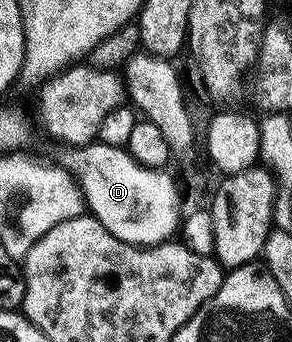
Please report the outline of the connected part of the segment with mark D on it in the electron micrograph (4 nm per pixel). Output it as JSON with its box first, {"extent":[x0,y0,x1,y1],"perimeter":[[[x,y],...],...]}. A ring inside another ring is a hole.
{"extent":[64,140,183,246],"perimeter":[[[99,140],[88,146],[74,146],[64,151],[64,169],[68,170],[81,190],[88,213],[119,240],[132,246],[158,246],[178,233],[183,218],[181,198],[173,178],[164,169],[156,170],[139,164],[129,151],[108,146]]]}

